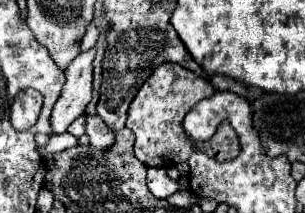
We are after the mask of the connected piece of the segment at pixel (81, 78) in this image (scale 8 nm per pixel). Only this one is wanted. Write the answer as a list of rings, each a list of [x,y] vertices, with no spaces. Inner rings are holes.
[[[96,49],[82,51],[66,71],[66,85],[52,111],[54,133],[64,133],[68,125],[86,113],[86,105],[92,99],[92,61]]]

